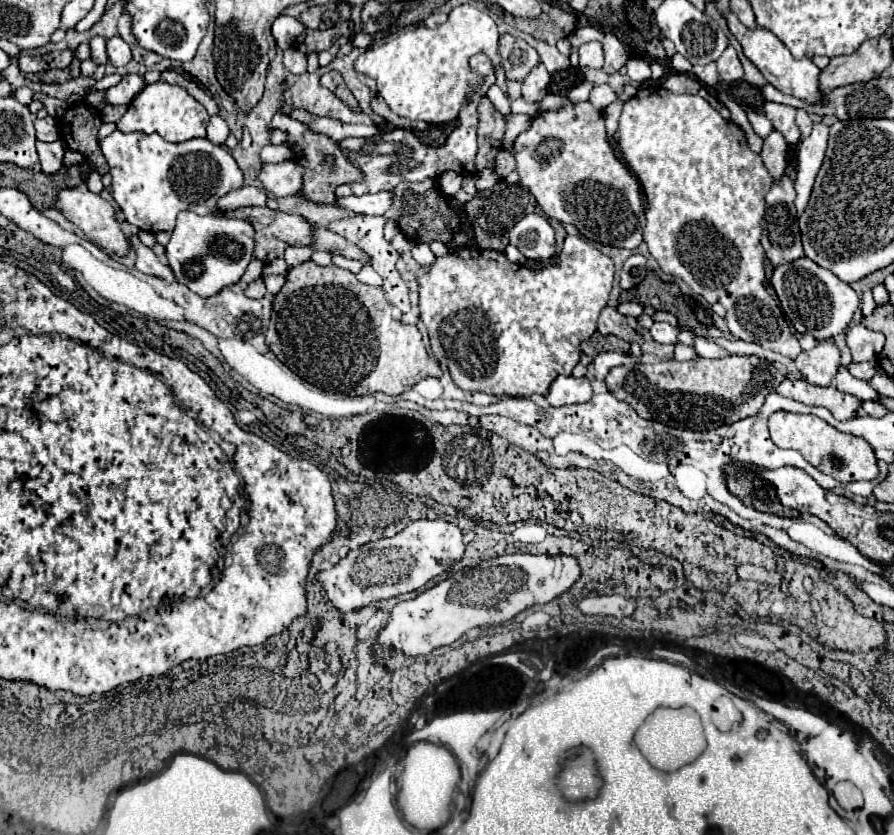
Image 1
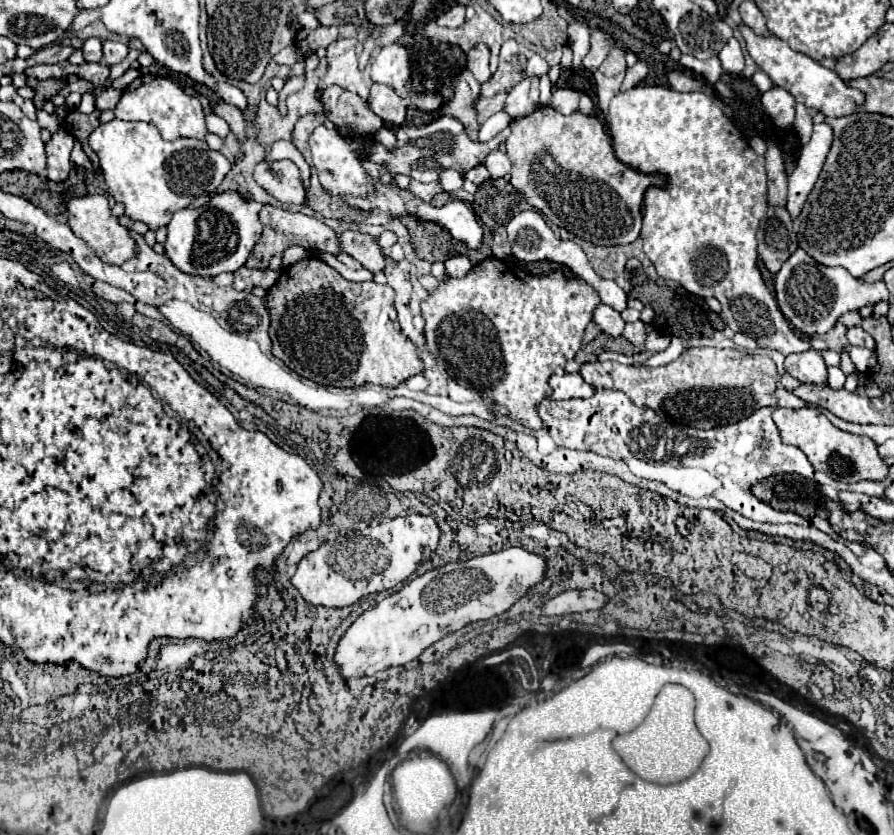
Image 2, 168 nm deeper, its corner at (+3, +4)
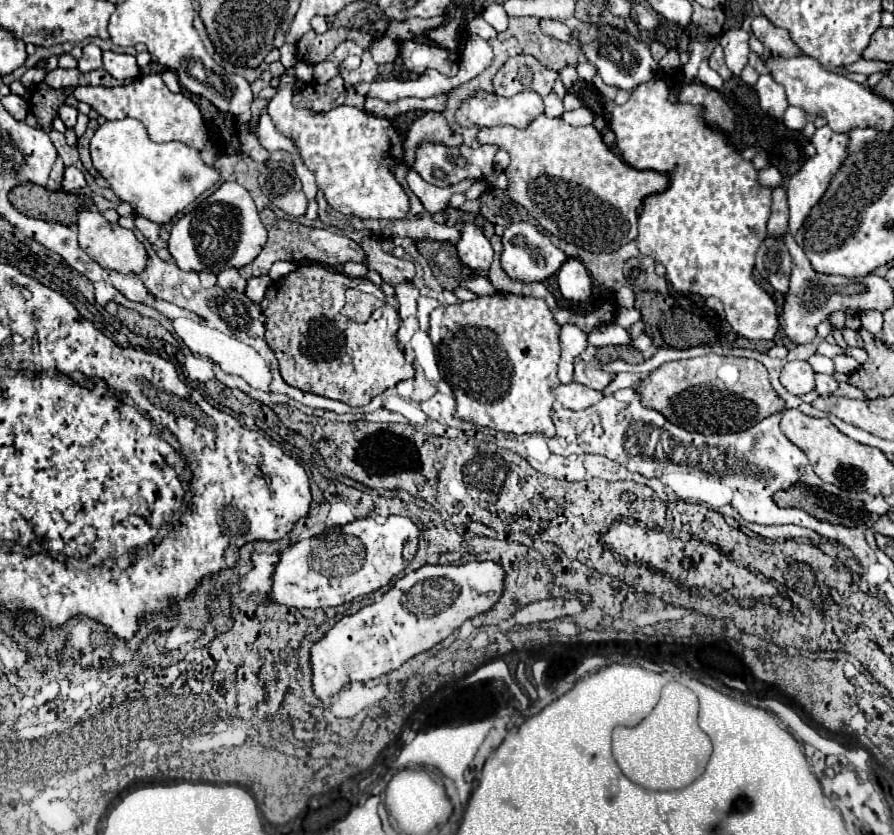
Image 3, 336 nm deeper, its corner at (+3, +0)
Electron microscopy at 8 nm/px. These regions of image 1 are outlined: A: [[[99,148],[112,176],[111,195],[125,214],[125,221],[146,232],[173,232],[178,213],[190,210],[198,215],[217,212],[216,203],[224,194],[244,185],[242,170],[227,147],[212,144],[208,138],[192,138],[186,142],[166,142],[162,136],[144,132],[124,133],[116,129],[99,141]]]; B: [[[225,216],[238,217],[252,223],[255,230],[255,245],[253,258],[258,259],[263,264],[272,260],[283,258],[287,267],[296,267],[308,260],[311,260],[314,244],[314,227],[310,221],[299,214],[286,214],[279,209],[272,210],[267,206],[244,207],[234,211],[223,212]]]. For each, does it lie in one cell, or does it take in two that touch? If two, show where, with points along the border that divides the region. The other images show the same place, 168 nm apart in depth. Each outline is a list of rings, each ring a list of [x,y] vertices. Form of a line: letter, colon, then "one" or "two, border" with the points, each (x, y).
A: one
B: two, border (310, 247), (290, 245), (284, 251), (283, 257)

